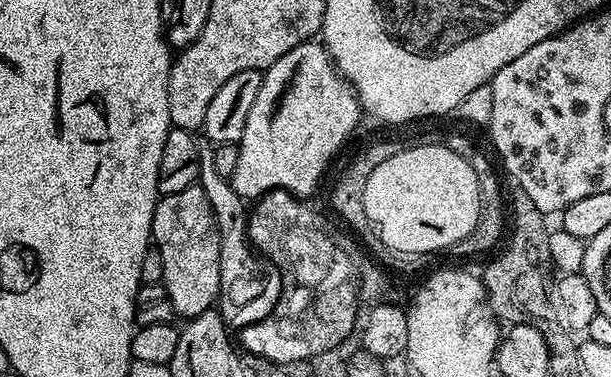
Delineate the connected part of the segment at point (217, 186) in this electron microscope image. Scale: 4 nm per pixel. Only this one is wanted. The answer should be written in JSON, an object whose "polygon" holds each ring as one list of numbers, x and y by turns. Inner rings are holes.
{"polygon":[[203,141,199,144,199,152,201,169,198,186,203,187,205,197,209,197,221,245,221,285,217,307,220,315,227,320,228,328,242,329,264,319,275,308,283,288,281,277,278,269,252,247,247,237,248,204,233,189,230,178,217,173,215,147,210,142]]}

